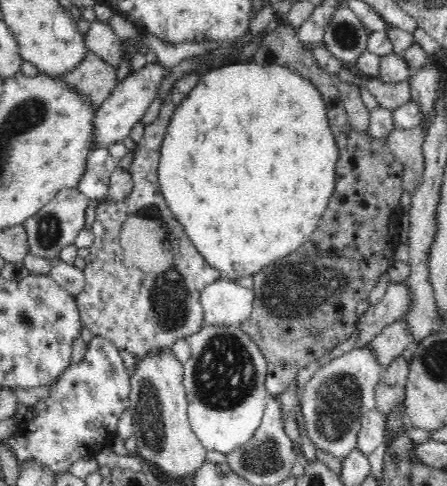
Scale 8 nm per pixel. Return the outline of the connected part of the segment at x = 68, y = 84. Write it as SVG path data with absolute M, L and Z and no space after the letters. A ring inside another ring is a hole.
M88 51L74 70L65 71L57 75L56 79L61 81L65 88L76 92L81 100L89 101L90 105L99 107L118 84L116 72L117 68Z

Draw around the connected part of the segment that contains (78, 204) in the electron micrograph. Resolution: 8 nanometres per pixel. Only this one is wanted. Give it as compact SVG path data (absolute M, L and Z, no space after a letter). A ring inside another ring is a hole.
M64 187L57 191L36 214L22 224L27 233L29 253L32 256L52 259L60 254L62 248L74 243L78 233L86 224L85 212L88 200L89 198L78 188Z

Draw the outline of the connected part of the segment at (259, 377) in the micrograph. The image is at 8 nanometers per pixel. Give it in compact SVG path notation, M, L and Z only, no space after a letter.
M204 324L197 334L190 336L187 340L190 344L190 349L192 349L192 356L190 356L190 359L188 359L183 366L184 387L188 409L187 417L189 418L190 426L206 451L216 451L222 453L223 455L231 454L234 450L237 450L240 446L243 446L245 443L250 441L254 431L261 423L264 409L270 396L265 388L268 363L256 343L252 341L252 338L248 337L248 334L245 334L244 331L241 330L240 326L214 326Z

